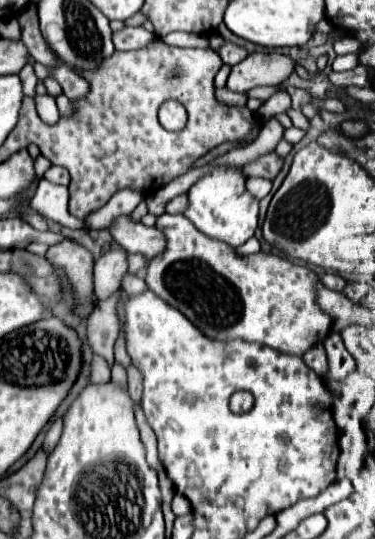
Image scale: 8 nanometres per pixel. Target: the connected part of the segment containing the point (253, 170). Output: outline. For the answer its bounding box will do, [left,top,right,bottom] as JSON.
[243,153,283,179]

